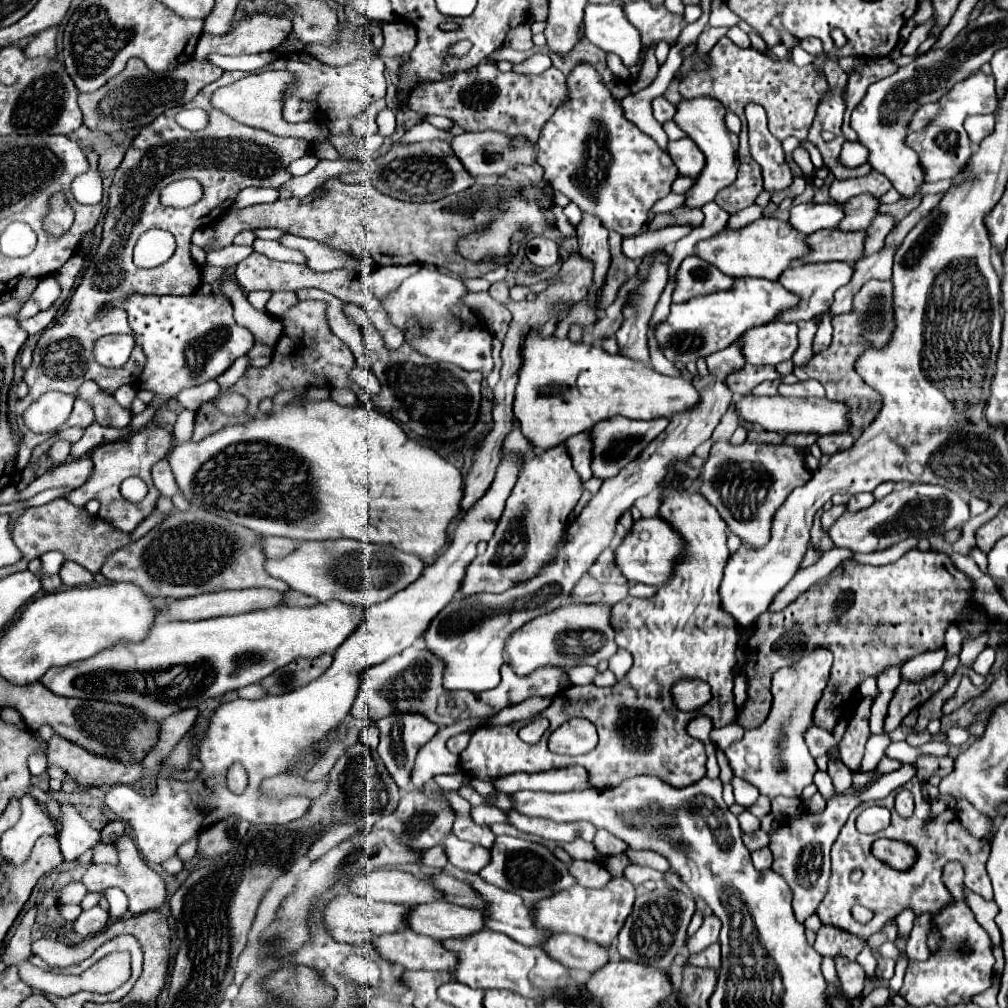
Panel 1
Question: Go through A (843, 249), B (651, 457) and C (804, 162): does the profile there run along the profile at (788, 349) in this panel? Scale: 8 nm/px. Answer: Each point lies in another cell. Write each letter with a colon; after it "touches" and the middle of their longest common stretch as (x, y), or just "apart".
A: apart
B: touches (741, 352)
C: apart

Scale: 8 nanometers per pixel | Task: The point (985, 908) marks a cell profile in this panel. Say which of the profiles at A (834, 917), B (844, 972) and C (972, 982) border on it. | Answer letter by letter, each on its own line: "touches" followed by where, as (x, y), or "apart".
A: touches (978, 893)
B: apart
C: touches (978, 922)

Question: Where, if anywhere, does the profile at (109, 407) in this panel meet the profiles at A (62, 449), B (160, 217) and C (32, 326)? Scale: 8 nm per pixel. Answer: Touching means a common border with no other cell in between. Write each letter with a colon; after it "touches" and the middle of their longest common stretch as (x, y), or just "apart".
A: apart
B: touches (98, 386)
C: apart

